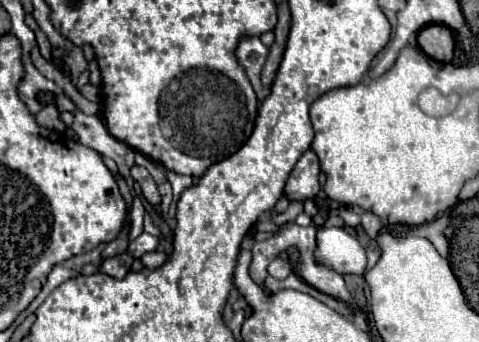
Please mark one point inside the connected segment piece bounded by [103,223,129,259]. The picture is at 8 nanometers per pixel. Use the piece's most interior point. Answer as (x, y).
(118, 245)

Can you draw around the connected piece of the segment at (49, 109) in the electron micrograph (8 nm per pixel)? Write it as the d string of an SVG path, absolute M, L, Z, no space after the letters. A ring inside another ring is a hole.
M47 105L43 107L41 113L37 113L37 123L55 131L65 131L65 123L59 119L59 109L57 105Z

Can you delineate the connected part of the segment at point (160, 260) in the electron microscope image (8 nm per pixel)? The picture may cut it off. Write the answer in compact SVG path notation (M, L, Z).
M151 251L151 253L145 253L145 255L141 257L143 265L149 267L149 269L157 269L159 265L165 263L165 259L167 259L167 255L165 255L163 251Z

